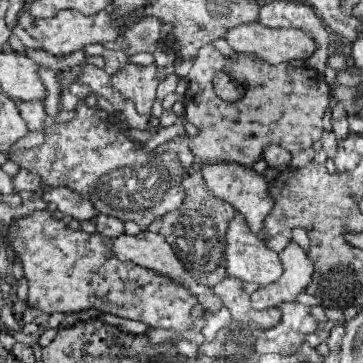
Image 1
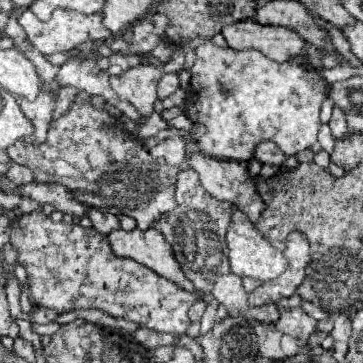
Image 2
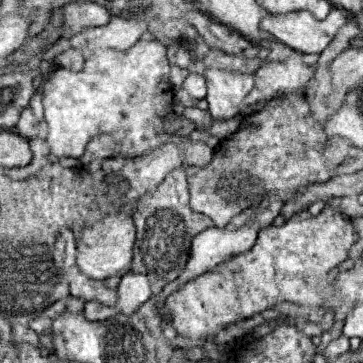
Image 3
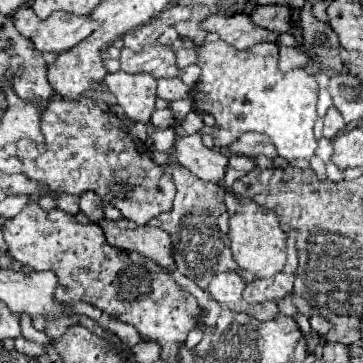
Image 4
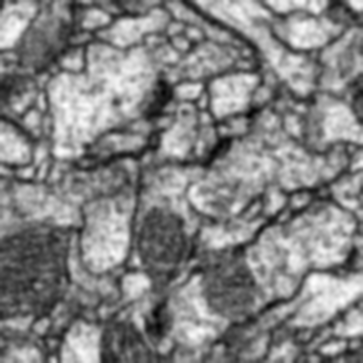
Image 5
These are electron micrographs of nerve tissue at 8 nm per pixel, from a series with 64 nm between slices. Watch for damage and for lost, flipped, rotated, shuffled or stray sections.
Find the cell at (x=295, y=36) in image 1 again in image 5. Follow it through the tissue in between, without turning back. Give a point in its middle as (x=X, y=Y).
(x=129, y=30)

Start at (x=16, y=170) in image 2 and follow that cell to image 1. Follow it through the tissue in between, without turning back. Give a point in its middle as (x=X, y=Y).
(x=24, y=181)

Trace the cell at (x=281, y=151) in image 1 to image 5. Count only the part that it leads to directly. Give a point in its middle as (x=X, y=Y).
(x=126, y=143)

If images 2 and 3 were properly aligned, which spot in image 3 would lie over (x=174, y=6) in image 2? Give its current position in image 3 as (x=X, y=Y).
(x=188, y=6)

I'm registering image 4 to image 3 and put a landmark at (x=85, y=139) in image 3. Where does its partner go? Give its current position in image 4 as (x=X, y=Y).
(x=277, y=139)

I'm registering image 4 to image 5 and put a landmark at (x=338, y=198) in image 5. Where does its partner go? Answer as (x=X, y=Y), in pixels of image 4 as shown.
(x=24, y=198)

